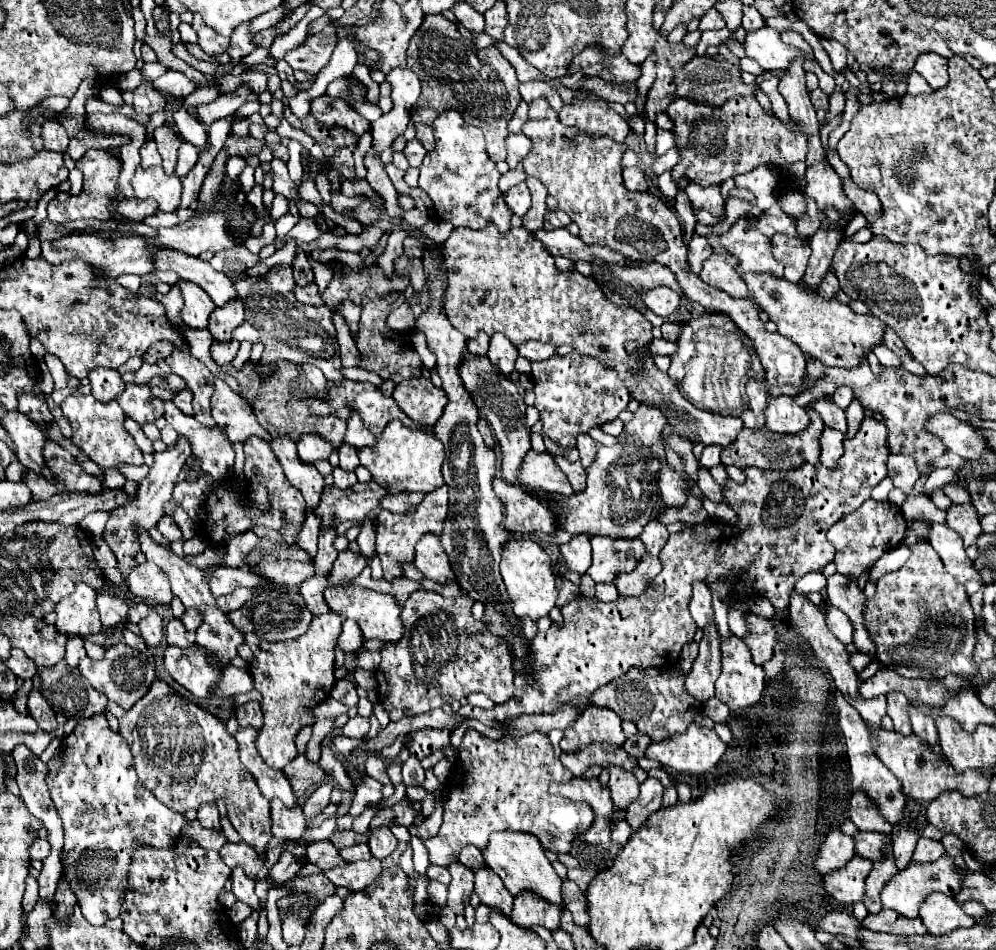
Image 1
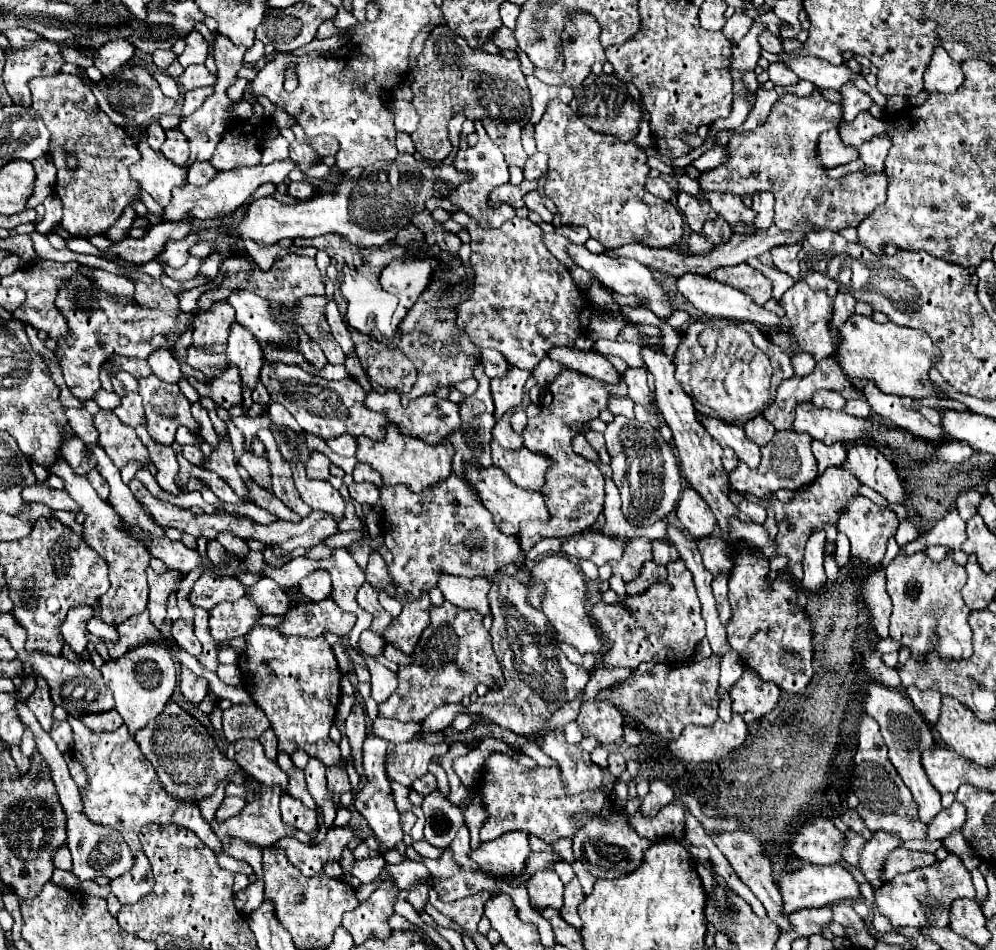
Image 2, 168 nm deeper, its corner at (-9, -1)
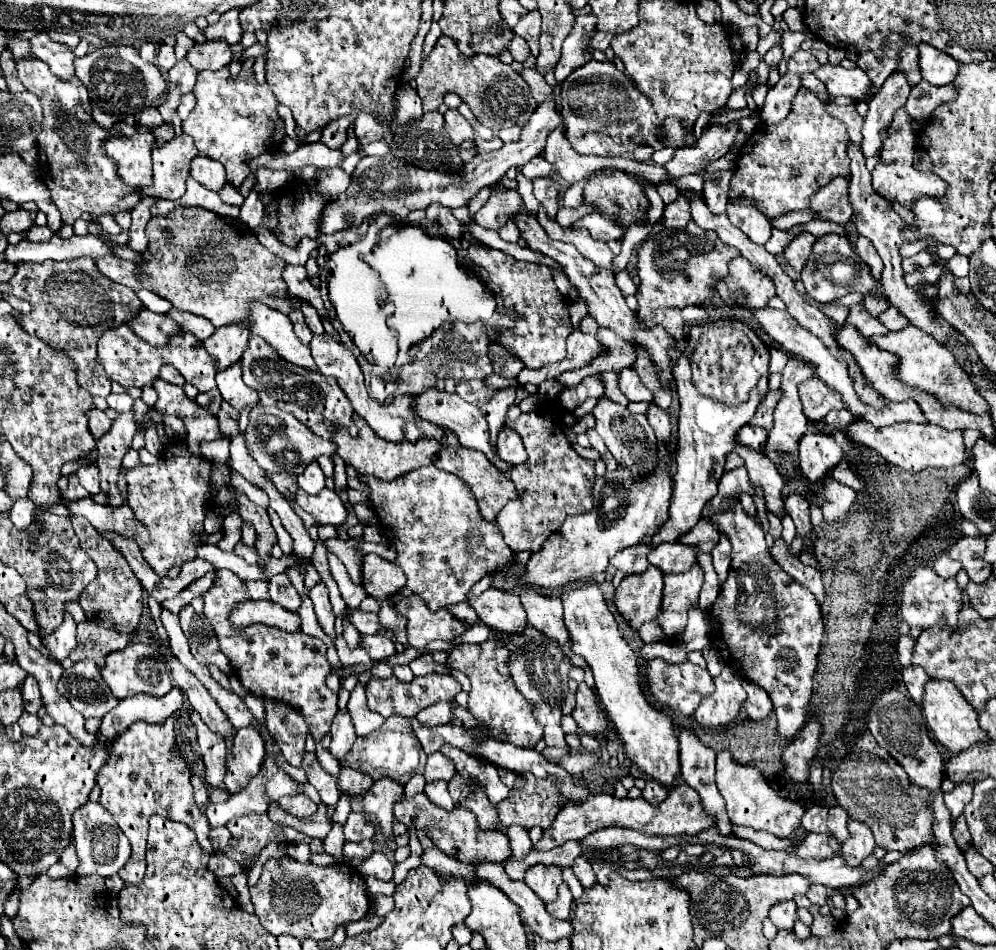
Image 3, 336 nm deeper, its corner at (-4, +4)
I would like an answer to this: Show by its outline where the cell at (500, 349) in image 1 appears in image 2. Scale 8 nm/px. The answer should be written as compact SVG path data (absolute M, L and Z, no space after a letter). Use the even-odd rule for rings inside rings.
M510 367L508 375L502 379L492 379L490 387L492 387L492 397L494 397L494 417L496 421L506 415L510 409L518 407L522 401L522 389L526 379L530 377L528 371L524 369L516 369Z

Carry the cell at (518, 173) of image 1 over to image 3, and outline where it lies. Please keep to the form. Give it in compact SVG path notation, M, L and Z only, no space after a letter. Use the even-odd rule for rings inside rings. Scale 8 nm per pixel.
M503 188L489 196L487 204L475 214L475 222L483 228L497 230L503 222L507 222L509 214L517 214L523 208L523 198L515 188Z

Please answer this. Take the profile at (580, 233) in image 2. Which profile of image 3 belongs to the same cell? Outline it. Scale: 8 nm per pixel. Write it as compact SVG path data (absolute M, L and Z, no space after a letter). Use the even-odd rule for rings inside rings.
M597 212L593 214L587 214L585 218L577 220L575 224L571 224L573 230L577 228L587 228L589 234L595 238L595 240L601 240L601 242L609 242L609 240L619 240L623 236L623 228L619 228L619 224L615 224L615 220L607 220L603 216L597 216Z

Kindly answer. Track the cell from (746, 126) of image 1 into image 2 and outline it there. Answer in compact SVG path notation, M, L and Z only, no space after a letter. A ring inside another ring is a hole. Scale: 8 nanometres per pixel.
M830 129L830 131L824 131L820 135L818 159L826 167L838 167L838 165L856 161L858 159L858 149L850 147L850 145L844 145L840 135L838 135L838 129Z

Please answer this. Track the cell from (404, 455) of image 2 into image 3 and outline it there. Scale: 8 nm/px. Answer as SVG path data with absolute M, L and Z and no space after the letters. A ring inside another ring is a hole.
M355 414L355 424L359 428L357 438L353 438L349 432L335 432L333 444L337 446L337 454L361 474L373 474L373 476L383 478L383 480L395 480L395 478L407 474L407 472L413 472L417 468L433 464L433 456L443 448L437 440L431 440L431 438L419 440L419 442L407 442L407 440L389 442L389 440L383 440L357 414Z

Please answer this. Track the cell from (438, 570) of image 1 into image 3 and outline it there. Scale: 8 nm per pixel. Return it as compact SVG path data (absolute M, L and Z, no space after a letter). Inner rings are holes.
M489 588L477 598L467 600L477 612L479 620L493 630L503 632L521 632L527 626L527 618L519 596L499 588Z

